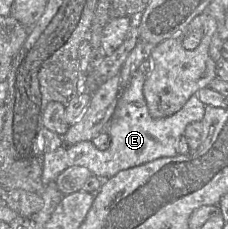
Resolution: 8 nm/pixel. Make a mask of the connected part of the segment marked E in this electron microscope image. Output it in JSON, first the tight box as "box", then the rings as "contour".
{"box":[42,71,206,186],"contour":[[[137,71],[129,85],[121,91],[113,117],[106,130],[111,138],[111,144],[107,150],[98,149],[92,141],[81,141],[69,146],[63,144],[56,151],[44,154],[42,172],[44,186],[53,183],[60,173],[72,166],[86,167],[93,175],[104,180],[119,171],[178,154],[179,138],[184,135],[188,124],[202,121],[206,106],[195,94],[175,114],[164,118],[153,118],[148,111],[143,94],[145,80],[146,77]]]}

